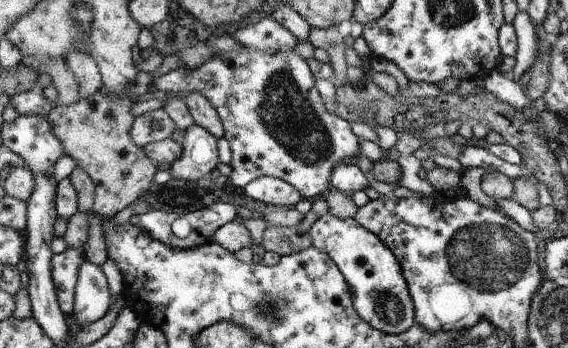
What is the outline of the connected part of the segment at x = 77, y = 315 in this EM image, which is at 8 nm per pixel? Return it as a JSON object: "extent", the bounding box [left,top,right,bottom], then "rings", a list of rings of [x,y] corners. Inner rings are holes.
{"extent":[70,261,111,330],"rings":[[[83,261],[79,268],[70,325],[77,330],[103,318],[111,304],[109,286],[103,270],[92,262]]]}

